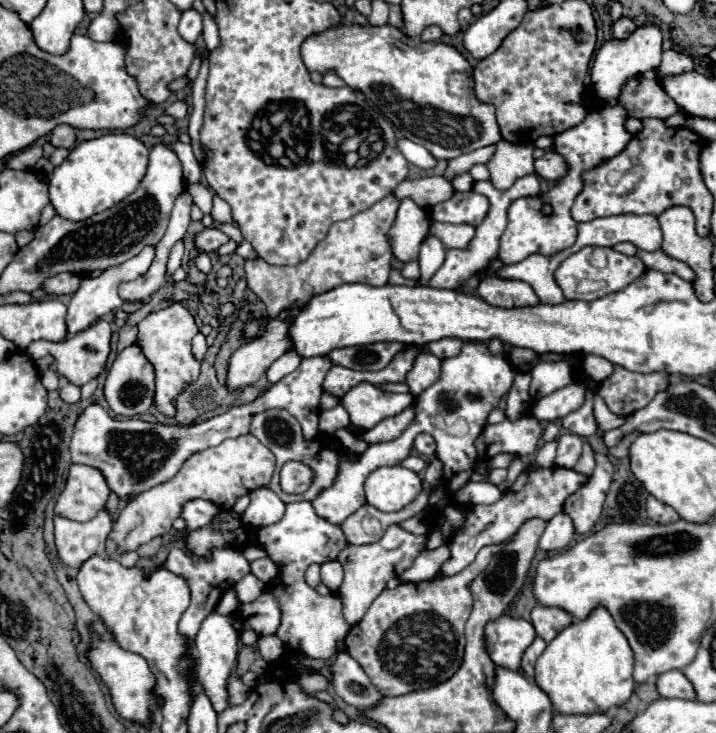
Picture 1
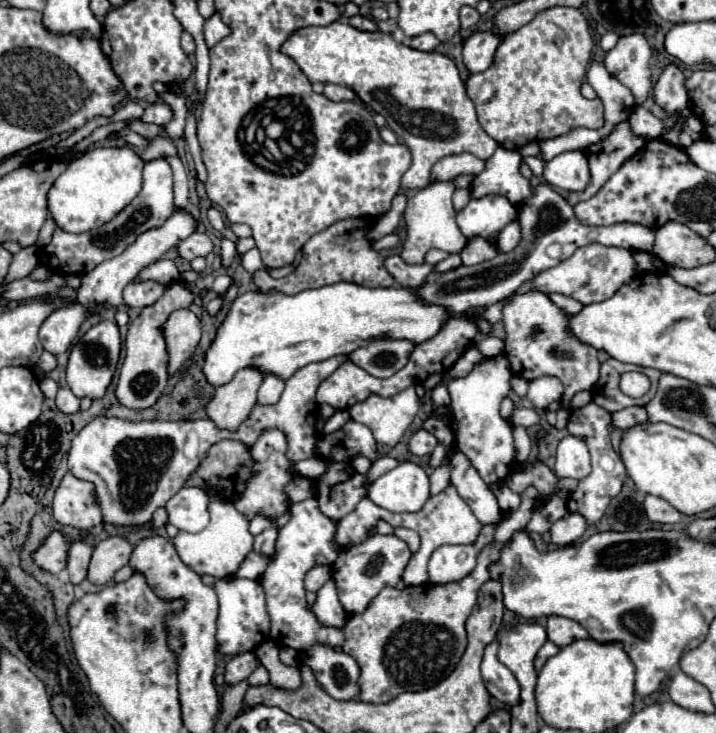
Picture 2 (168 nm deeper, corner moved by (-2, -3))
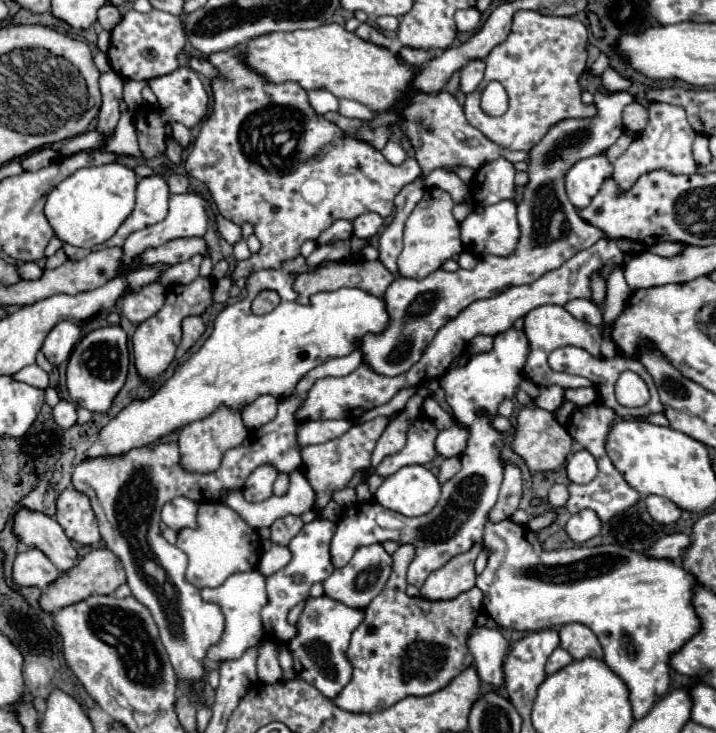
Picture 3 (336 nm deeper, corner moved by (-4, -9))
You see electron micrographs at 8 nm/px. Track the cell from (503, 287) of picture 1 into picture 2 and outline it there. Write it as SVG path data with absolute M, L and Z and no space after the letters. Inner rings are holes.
M532 290L526 294L510 296L502 308L502 324L506 330L504 356L508 358L514 376L520 376L524 380L534 380L544 374L560 378L564 384L564 406L568 406L570 398L576 392L592 390L598 382L600 364L596 358L596 350L578 342L566 330L566 314L558 310L558 306L554 306L546 294ZM534 326L538 326L540 332L532 334Z

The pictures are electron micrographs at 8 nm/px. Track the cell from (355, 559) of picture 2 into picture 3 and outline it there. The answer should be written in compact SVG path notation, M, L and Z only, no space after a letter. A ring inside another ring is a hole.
M380 544L372 546L362 546L356 550L352 560L344 568L336 568L322 584L324 584L324 594L336 602L342 602L350 608L360 608L364 610L384 588L388 576L392 572L392 558L384 552Z

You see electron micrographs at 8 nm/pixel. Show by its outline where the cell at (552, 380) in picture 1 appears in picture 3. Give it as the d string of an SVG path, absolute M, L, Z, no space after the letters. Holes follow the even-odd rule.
M548 386L548 388L542 388L540 396L534 400L536 406L548 410L548 412L554 412L554 408L564 400L564 390L560 386Z

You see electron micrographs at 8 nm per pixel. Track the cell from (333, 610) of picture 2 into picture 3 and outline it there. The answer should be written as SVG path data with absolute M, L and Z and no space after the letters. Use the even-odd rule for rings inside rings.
M328 596L308 598L306 606L296 622L296 636L288 642L288 652L294 658L296 676L318 688L324 696L334 698L352 678L352 666L346 658L350 634L364 620L364 610L354 610Z

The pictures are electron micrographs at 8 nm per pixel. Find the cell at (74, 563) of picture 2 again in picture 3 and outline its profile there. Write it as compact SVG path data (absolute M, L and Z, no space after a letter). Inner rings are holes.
M20 508L14 514L14 536L30 546L44 552L60 572L68 572L72 564L78 564L78 554L62 530L62 526L44 512Z

